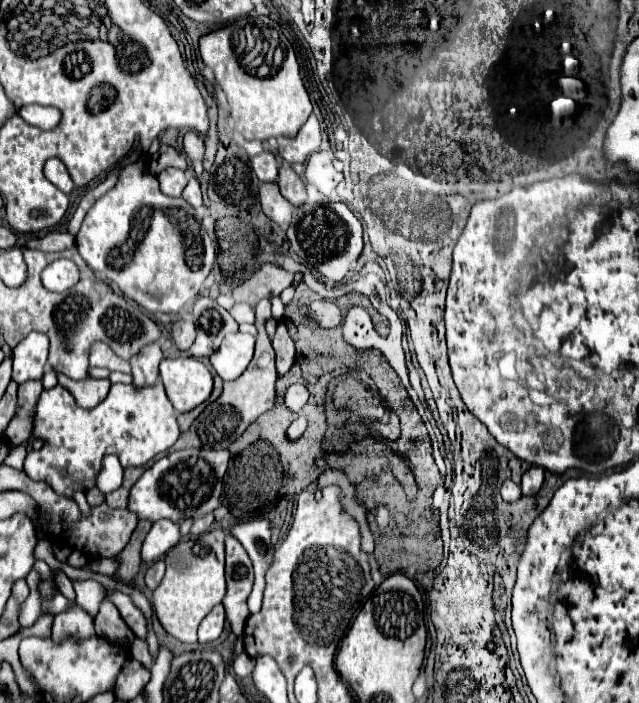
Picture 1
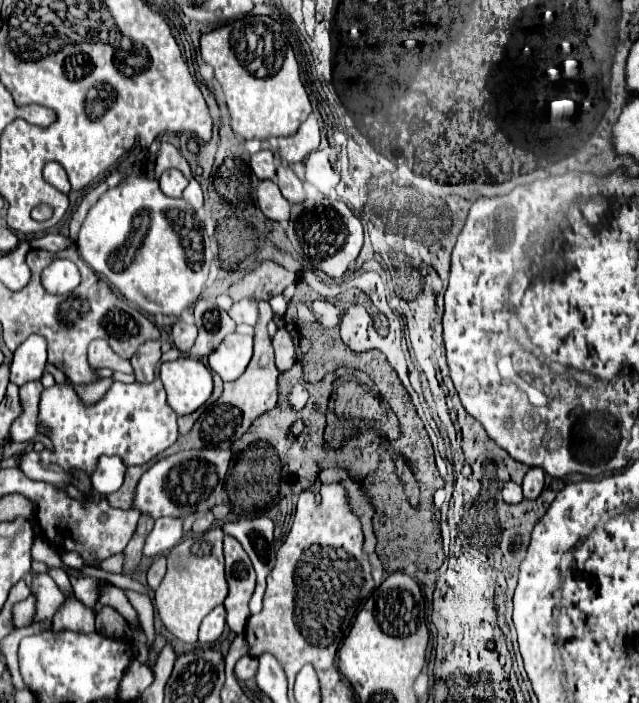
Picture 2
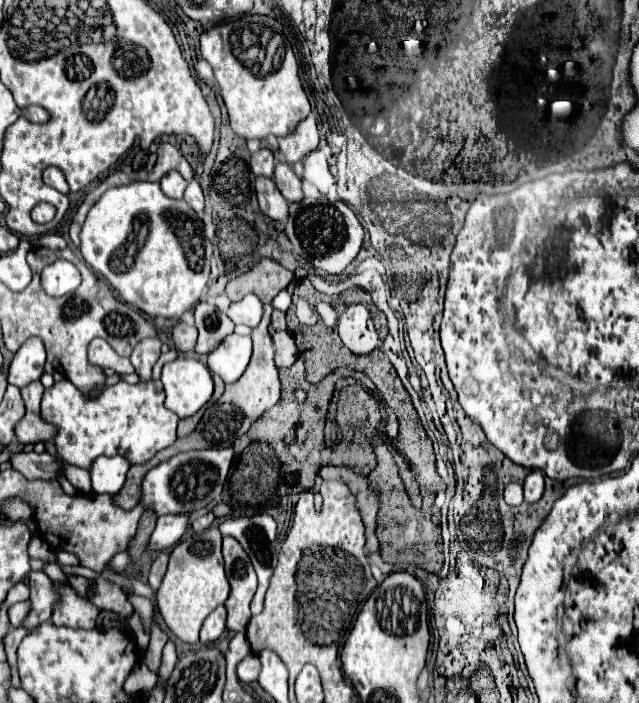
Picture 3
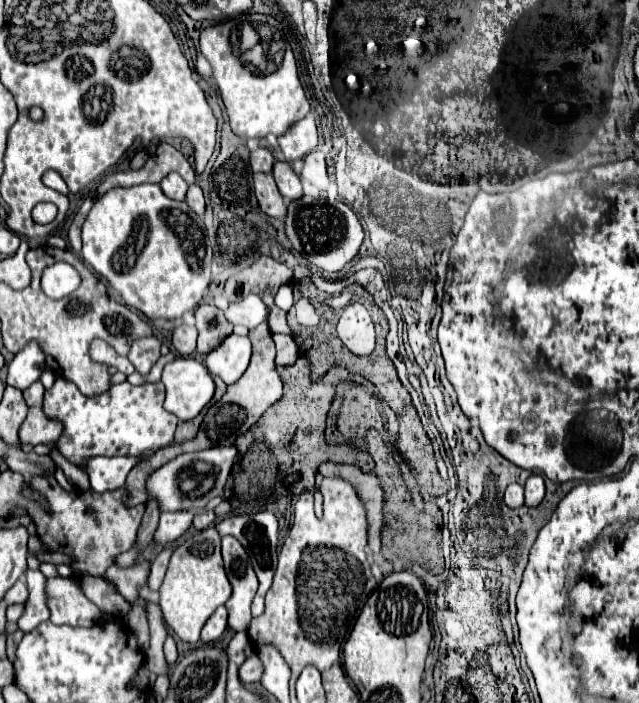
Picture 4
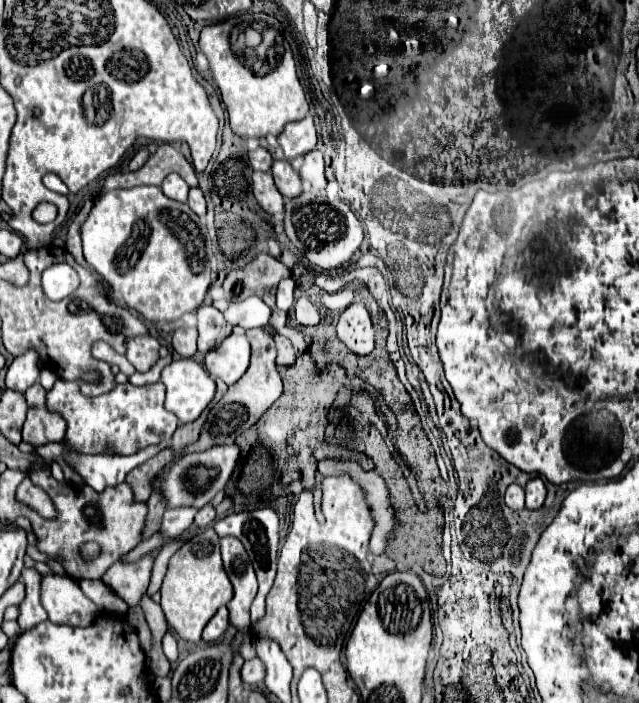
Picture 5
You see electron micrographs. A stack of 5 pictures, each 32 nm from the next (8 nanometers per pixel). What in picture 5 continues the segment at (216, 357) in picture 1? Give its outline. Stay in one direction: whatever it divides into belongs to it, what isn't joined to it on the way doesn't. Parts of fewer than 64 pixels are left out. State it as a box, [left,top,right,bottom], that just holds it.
[204,334,250,386]

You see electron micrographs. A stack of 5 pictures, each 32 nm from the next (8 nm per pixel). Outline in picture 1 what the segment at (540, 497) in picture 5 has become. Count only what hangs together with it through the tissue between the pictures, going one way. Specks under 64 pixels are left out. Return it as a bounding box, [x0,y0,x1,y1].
[520,466,544,496]

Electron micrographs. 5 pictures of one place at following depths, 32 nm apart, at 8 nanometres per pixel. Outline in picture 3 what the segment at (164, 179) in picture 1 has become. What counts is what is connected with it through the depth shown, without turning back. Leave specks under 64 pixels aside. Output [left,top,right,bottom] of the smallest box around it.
[160,172,188,200]

